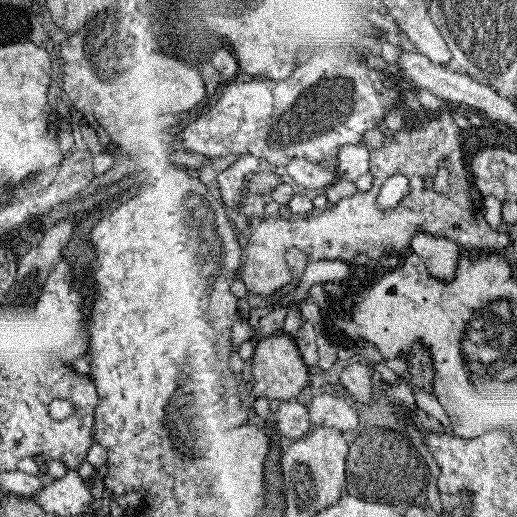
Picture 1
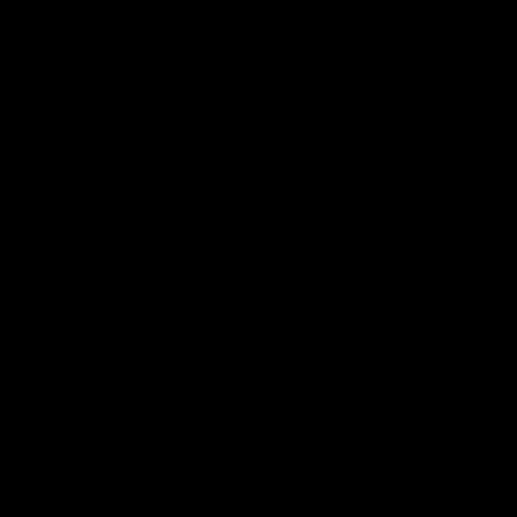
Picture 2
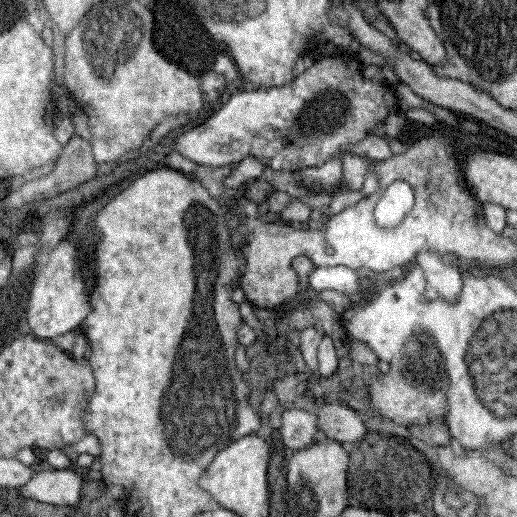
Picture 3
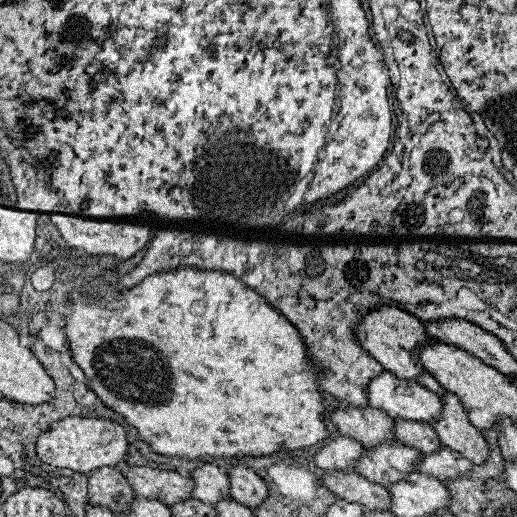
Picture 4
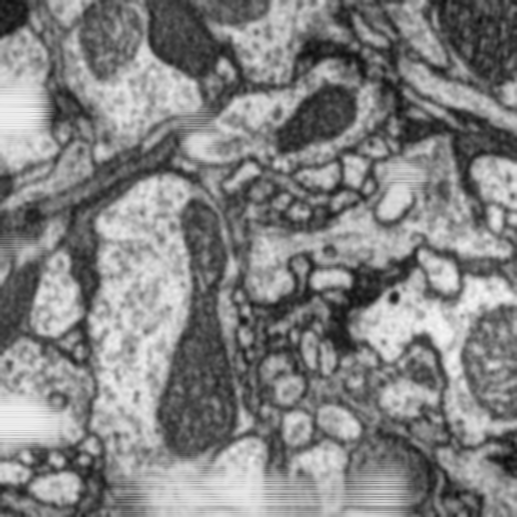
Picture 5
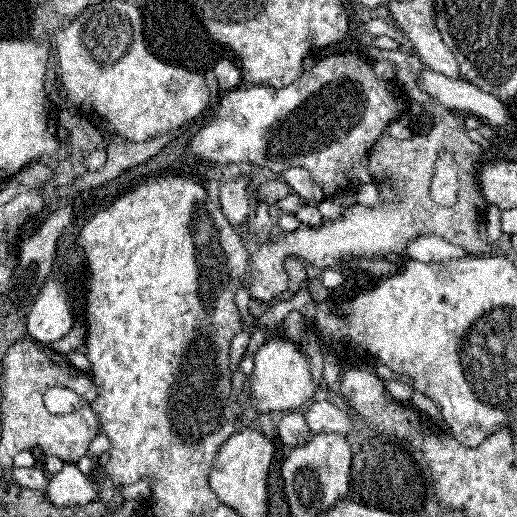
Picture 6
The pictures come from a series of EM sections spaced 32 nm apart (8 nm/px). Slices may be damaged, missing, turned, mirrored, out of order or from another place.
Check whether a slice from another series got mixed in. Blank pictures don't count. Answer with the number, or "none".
4

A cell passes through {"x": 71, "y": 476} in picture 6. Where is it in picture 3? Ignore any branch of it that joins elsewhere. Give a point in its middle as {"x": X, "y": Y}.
{"x": 62, "y": 488}

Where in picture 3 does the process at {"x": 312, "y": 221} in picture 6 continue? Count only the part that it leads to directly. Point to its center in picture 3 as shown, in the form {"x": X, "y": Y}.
{"x": 296, "y": 213}

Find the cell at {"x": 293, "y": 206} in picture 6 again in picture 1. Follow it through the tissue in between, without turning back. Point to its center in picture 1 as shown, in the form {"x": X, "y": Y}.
{"x": 283, "y": 195}

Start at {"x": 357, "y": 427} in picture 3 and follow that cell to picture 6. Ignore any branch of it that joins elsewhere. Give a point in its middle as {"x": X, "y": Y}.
{"x": 322, "y": 417}

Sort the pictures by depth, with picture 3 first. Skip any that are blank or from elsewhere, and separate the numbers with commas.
3, 5, 1, 6

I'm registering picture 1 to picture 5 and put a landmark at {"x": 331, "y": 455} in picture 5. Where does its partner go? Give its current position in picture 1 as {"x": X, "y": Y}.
{"x": 329, "y": 447}

